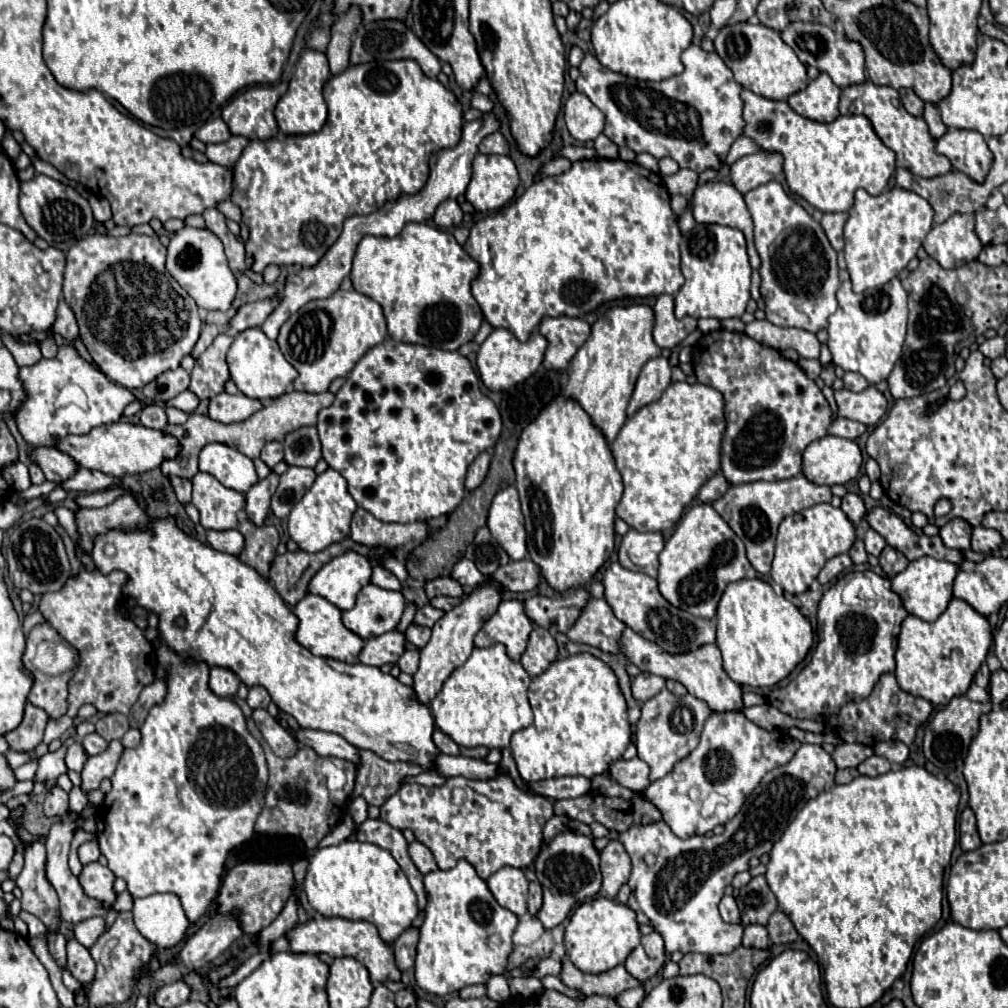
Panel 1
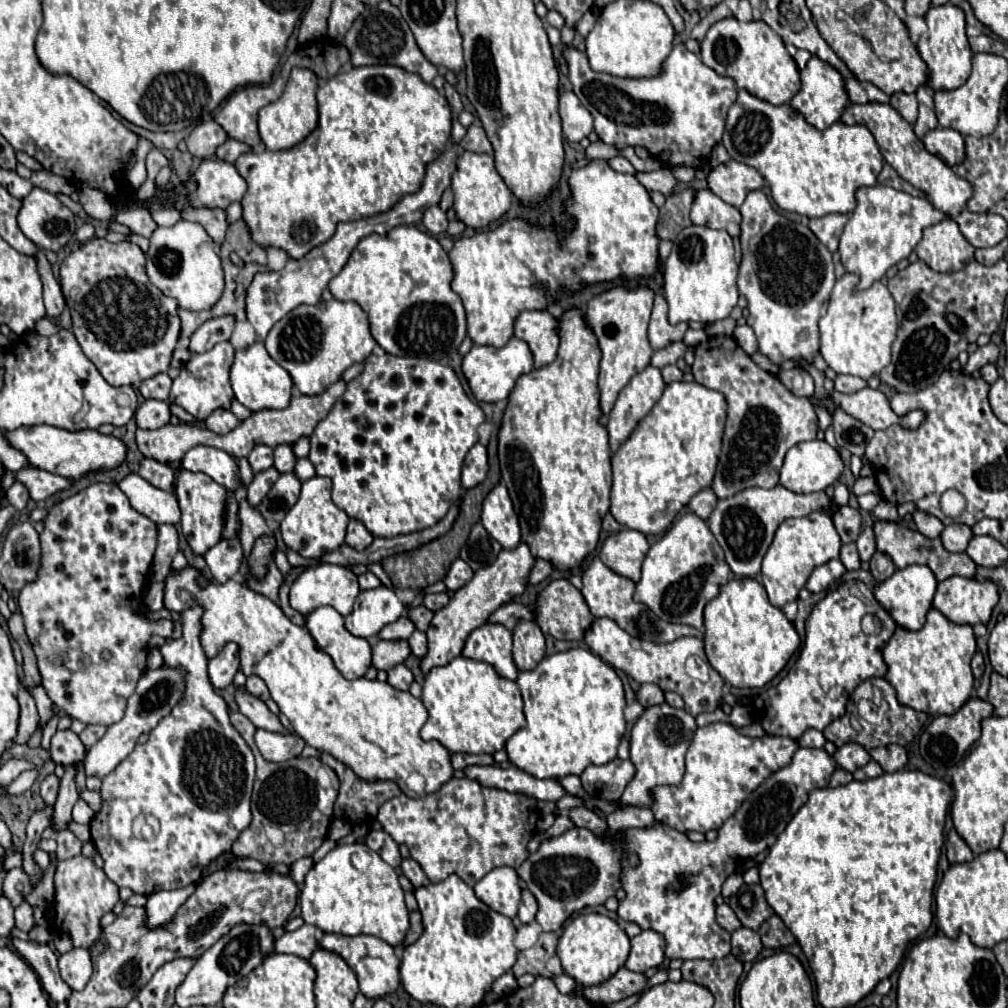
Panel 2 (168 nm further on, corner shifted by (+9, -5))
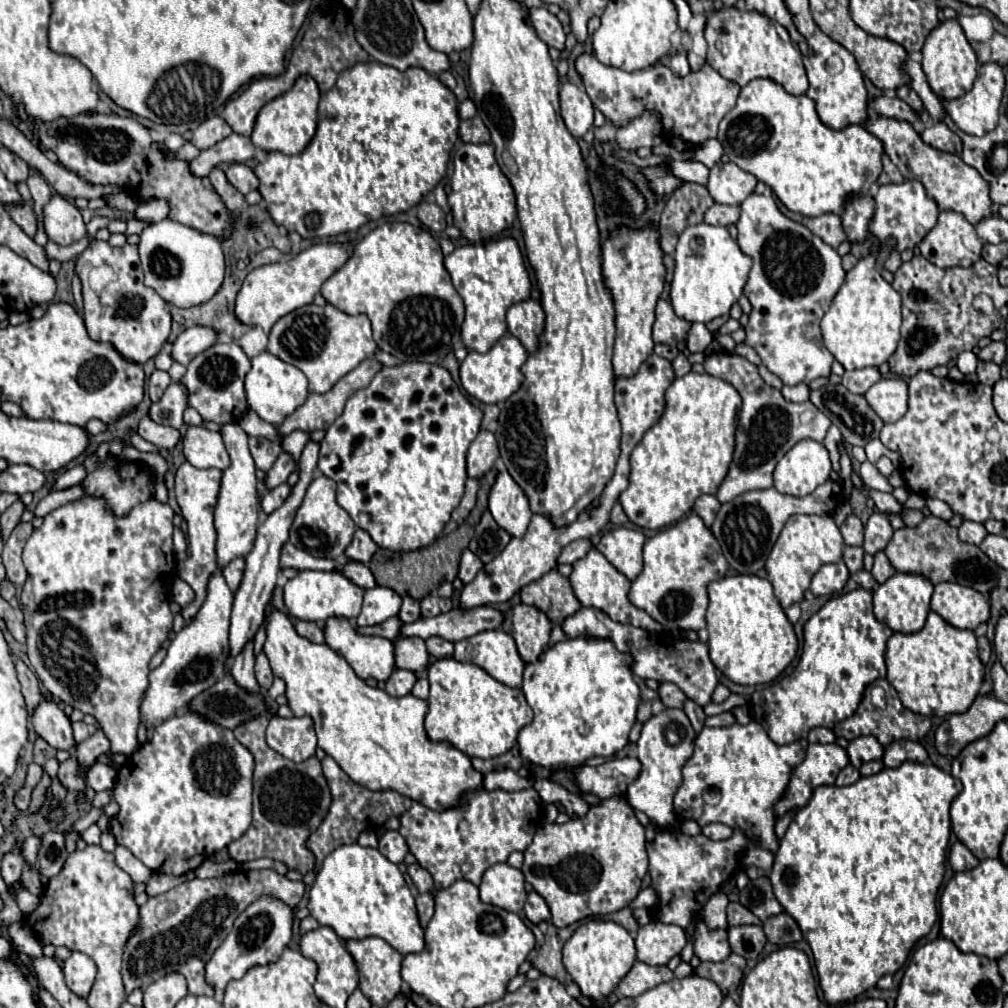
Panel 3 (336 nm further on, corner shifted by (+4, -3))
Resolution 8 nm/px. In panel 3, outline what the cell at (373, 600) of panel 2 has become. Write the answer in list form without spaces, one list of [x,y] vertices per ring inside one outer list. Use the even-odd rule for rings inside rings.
[[[375,586],[365,590],[365,600],[361,614],[357,616],[357,626],[375,626],[393,616],[397,616],[401,608],[401,596],[391,588]]]

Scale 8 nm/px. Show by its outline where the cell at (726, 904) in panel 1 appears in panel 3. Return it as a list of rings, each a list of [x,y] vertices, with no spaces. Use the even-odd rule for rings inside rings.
[[[729,902],[727,906],[727,922],[729,926],[741,926],[741,924],[761,924],[753,912],[749,912],[743,904],[739,902]]]

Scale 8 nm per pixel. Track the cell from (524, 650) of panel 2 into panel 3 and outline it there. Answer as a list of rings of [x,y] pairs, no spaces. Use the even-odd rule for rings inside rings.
[[[523,602],[511,606],[505,612],[501,628],[515,638],[517,650],[525,662],[533,662],[539,658],[551,634],[551,622],[545,616],[545,612]]]

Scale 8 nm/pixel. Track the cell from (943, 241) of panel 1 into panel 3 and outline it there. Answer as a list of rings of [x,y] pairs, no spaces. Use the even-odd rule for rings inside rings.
[[[941,212],[937,226],[921,240],[919,252],[939,268],[973,266],[981,258],[983,242],[959,212]]]

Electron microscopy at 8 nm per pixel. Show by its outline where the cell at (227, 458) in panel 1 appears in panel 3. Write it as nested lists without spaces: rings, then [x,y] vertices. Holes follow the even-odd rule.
[[[189,426],[183,436],[183,454],[195,468],[219,468],[229,466],[229,456],[219,432],[211,432],[205,426]]]

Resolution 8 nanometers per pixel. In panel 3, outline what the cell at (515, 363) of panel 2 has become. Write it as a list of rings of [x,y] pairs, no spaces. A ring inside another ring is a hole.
[[[505,334],[503,338],[497,340],[497,344],[485,352],[469,352],[467,358],[461,362],[459,368],[459,378],[461,378],[461,386],[467,390],[469,396],[477,398],[479,402],[485,404],[497,404],[507,400],[513,392],[517,392],[517,388],[521,386],[523,374],[521,374],[521,366],[527,360],[527,352],[521,346],[521,342],[515,336]]]

